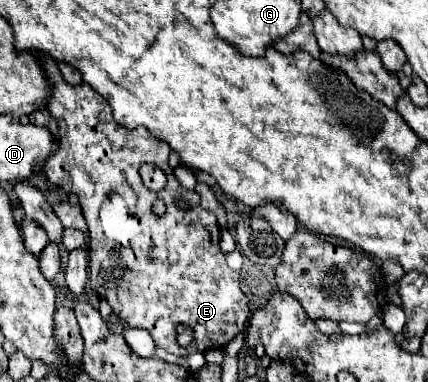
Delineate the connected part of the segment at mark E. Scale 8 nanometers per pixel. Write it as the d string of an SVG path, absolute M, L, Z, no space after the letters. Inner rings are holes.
M29 50L45 64L45 72L49 80L53 80L53 96L49 98L47 110L57 120L59 126L59 150L45 162L45 176L51 184L63 188L69 194L75 194L79 198L79 204L83 208L83 216L89 226L89 280L91 290L109 302L115 316L125 322L131 328L145 328L157 346L165 348L167 352L175 356L189 356L193 352L205 354L213 348L227 346L237 334L241 334L249 320L249 304L247 296L241 292L239 286L239 274L231 270L225 264L225 256L219 248L221 242L221 230L217 224L217 218L211 210L203 210L199 206L199 194L195 190L185 190L175 176L171 176L169 170L169 152L171 148L163 142L145 132L145 128L121 128L113 120L113 112L109 108L109 102L101 100L93 88L89 88L85 82L81 86L69 86L59 68L55 66L53 58L46 54L39 54ZM141 164L155 164L163 170L167 170L169 180L167 186L161 192L151 192L141 176L139 166ZM175 198L183 198L193 204L193 210L183 212L175 206ZM163 200L165 202L165 214L157 216L153 212L153 202ZM177 324L191 326L195 330L195 338L191 346L181 348L177 346Z

